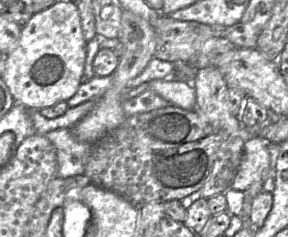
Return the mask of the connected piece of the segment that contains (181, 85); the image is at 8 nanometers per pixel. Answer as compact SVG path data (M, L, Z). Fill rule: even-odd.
M154 79L148 82L149 89L170 104L186 110L195 110L196 91L187 82L176 79Z

